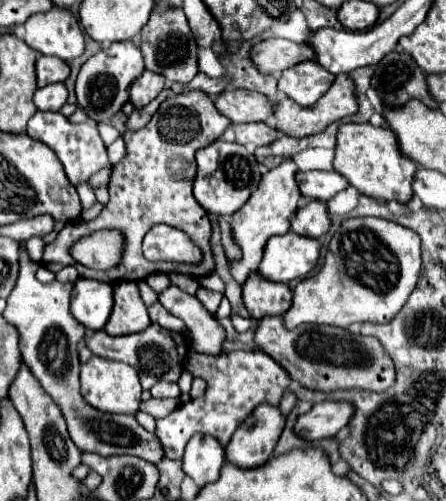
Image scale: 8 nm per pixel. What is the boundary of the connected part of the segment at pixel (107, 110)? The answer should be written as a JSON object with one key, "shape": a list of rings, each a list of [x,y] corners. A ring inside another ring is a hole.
{"shape":[[[130,40],[110,44],[82,66],[76,80],[78,104],[88,112],[90,120],[94,120],[96,124],[108,122],[128,102],[128,90],[142,72],[144,72],[144,58],[138,46],[134,46]]]}

